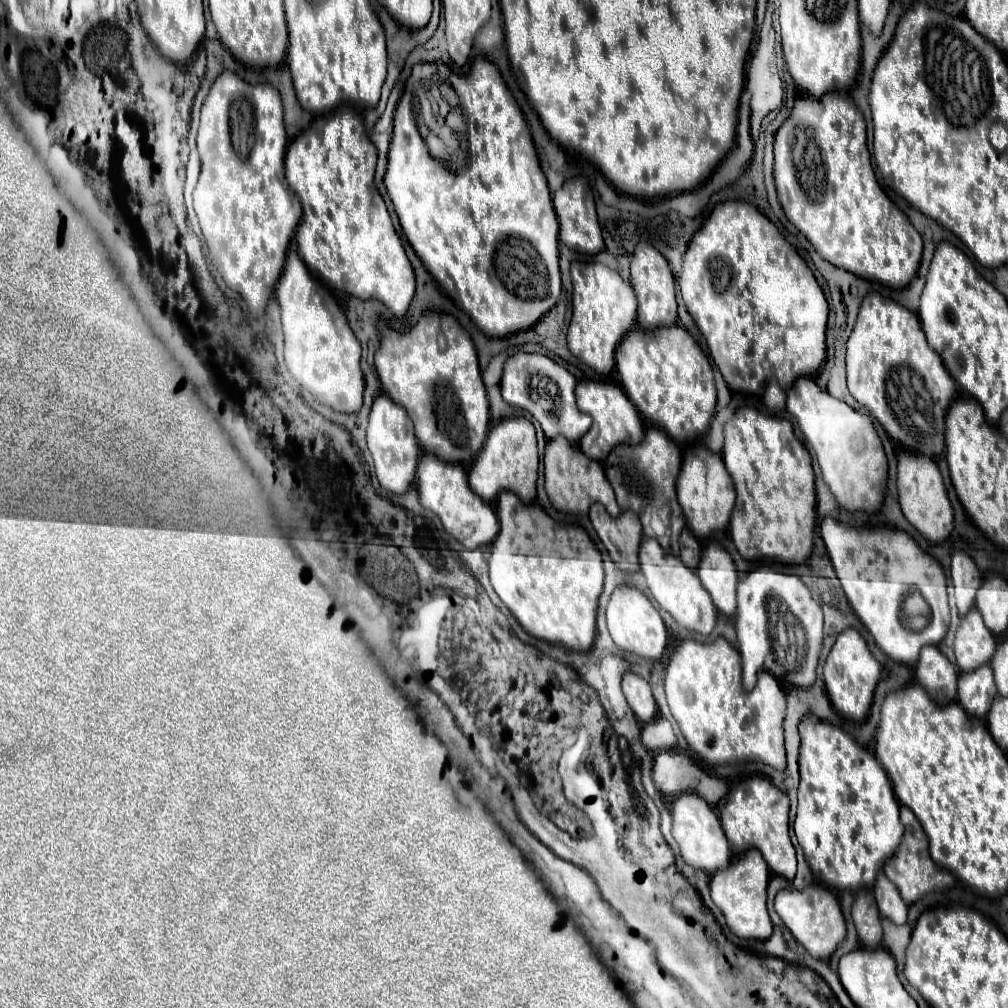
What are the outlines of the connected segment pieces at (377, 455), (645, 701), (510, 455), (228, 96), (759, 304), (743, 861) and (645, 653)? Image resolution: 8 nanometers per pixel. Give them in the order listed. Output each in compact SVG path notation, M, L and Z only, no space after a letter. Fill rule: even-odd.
M378 395L374 399L372 411L370 411L370 421L368 421L368 449L374 459L376 467L376 477L382 485L384 491L390 493L406 493L416 477L416 465L418 465L418 455L420 455L420 445L414 435L414 425L410 423L410 417L398 403L394 403L386 395Z
M628 671L628 673L624 673L624 679L622 679L622 691L624 691L624 697L626 697L630 709L642 723L648 723L656 717L658 707L656 707L656 701L652 697L650 685L646 679Z
M508 417L490 429L488 439L468 475L470 489L490 503L500 491L514 491L524 503L536 499L536 479L538 479L538 449L536 449L536 429L526 417Z
M224 71L206 95L198 129L202 171L192 193L194 211L214 267L226 285L240 293L252 317L264 315L266 303L280 279L290 237L302 217L302 207L284 177L286 131L282 111L282 99L274 87L250 85L232 71ZM240 97L252 103L256 125L254 145L246 159L234 151L230 141L230 111L236 111L234 103Z
M726 201L718 205L704 227L694 233L682 261L680 295L708 343L712 361L734 391L762 393L772 375L782 389L790 389L794 379L816 373L826 359L828 303L824 291L778 227L750 203Z
M750 849L748 853L744 853L736 861L732 861L730 867L716 871L712 875L712 881L710 881L712 899L718 905L718 909L724 913L730 931L736 933L738 937L766 941L772 935L772 921L766 911L768 879L770 879L770 871L758 849Z
M618 587L610 597L610 603L606 609L606 621L608 621L608 631L620 649L644 659L654 659L654 661L662 657L666 649L666 639L668 639L666 625L660 613L654 609L654 605L648 601L648 597L642 591L634 587Z

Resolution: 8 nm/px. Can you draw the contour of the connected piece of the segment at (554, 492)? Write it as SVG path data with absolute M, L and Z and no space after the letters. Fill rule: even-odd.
M556 437L546 445L544 455L544 473L546 473L546 493L554 509L562 513L588 513L588 507L594 503L590 491L590 467L592 459L586 459L578 447L568 443L564 437Z

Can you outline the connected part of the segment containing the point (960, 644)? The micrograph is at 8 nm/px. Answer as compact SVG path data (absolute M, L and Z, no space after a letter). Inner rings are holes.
M970 609L970 613L962 619L956 631L954 653L958 667L962 671L974 671L974 667L988 663L994 651L996 651L994 635L982 623L982 615L978 615L976 609Z

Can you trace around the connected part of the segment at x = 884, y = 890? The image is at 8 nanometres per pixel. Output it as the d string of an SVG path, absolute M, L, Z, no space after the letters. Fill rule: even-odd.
M880 871L876 885L874 885L874 897L878 903L878 909L882 913L882 917L890 919L896 925L906 923L906 913L908 913L908 905L902 901L898 889L894 887L894 883L890 883L890 879L886 879L884 871Z

